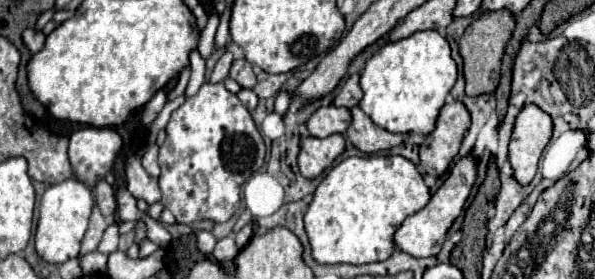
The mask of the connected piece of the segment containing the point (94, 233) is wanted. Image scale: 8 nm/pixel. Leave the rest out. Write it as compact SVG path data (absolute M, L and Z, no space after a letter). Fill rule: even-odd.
M95 207L95 209L93 209L93 215L91 215L91 221L89 221L89 229L87 229L85 239L83 239L83 245L81 245L79 257L81 257L81 255L87 255L87 253L91 253L91 251L97 249L97 245L99 245L103 233L105 233L105 229L107 229L107 221L105 221L103 215L99 213L99 209Z

